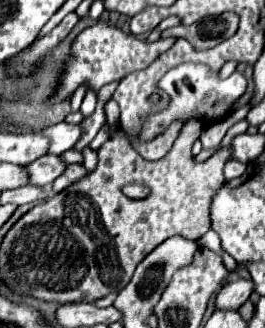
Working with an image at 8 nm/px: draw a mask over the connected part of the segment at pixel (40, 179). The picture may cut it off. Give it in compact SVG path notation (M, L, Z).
M46 155L46 157L40 157L38 161L26 165L30 183L34 183L34 185L50 185L56 177L60 177L64 173L66 167L68 165L62 161L60 155Z

